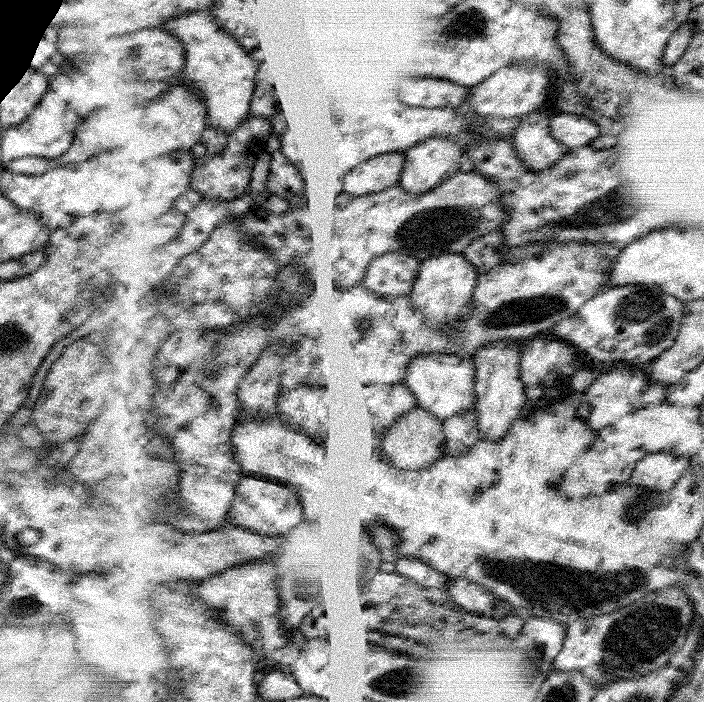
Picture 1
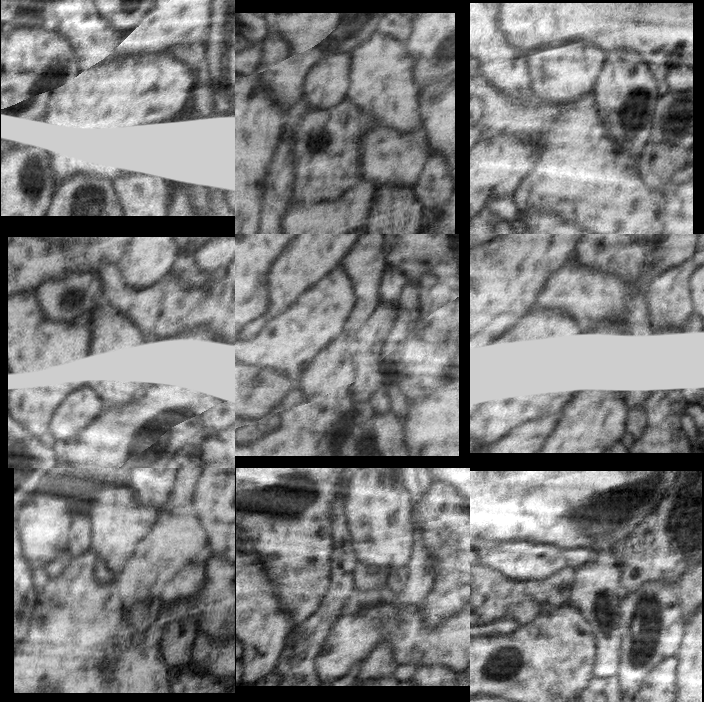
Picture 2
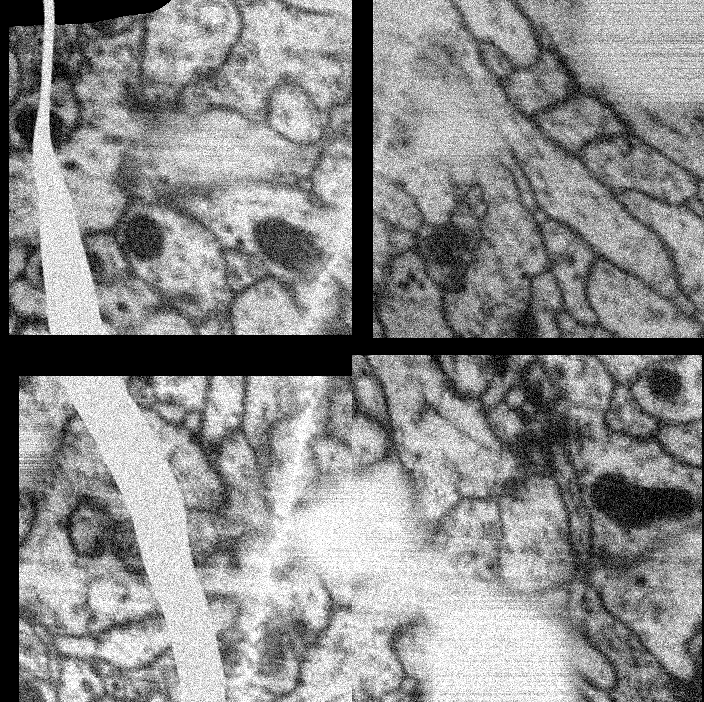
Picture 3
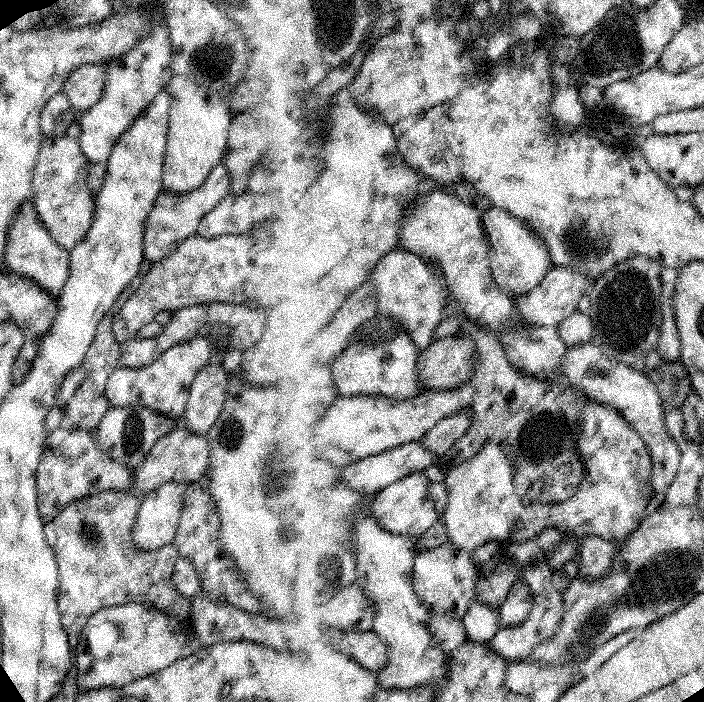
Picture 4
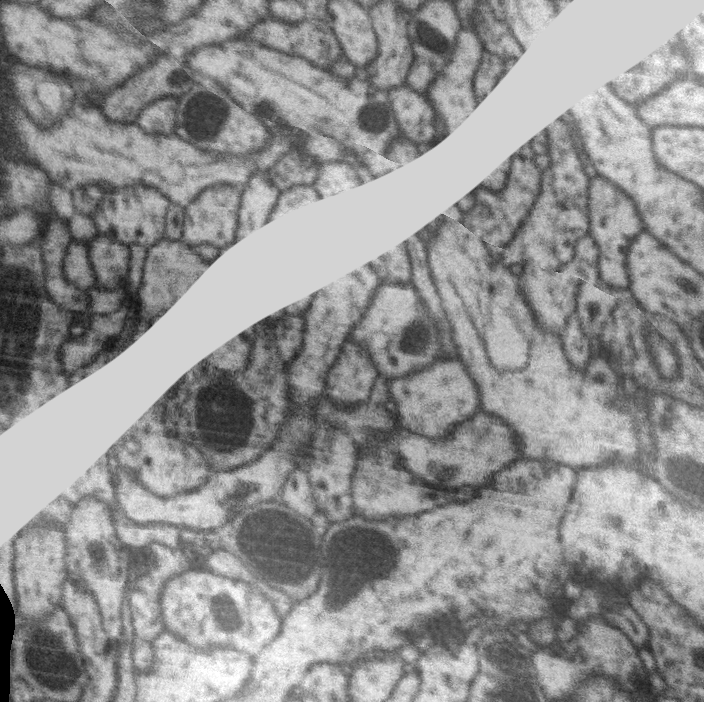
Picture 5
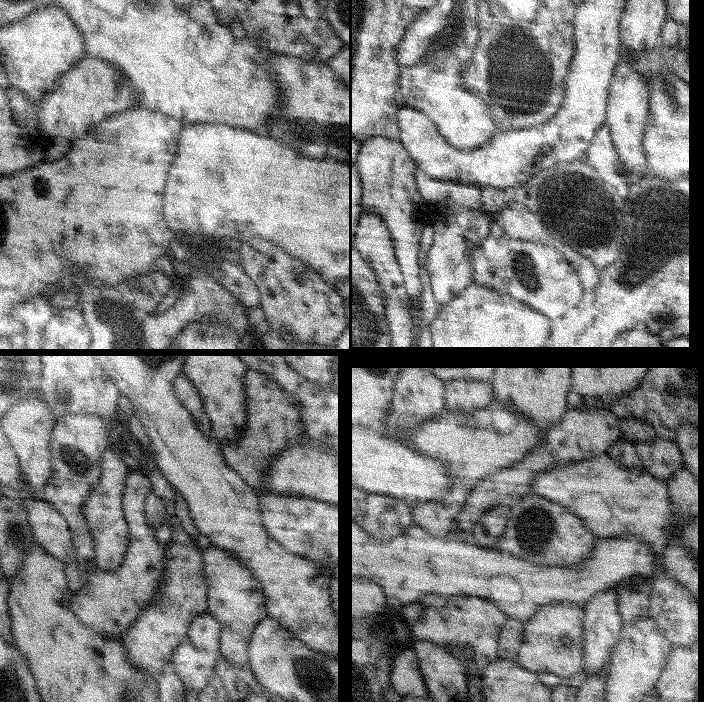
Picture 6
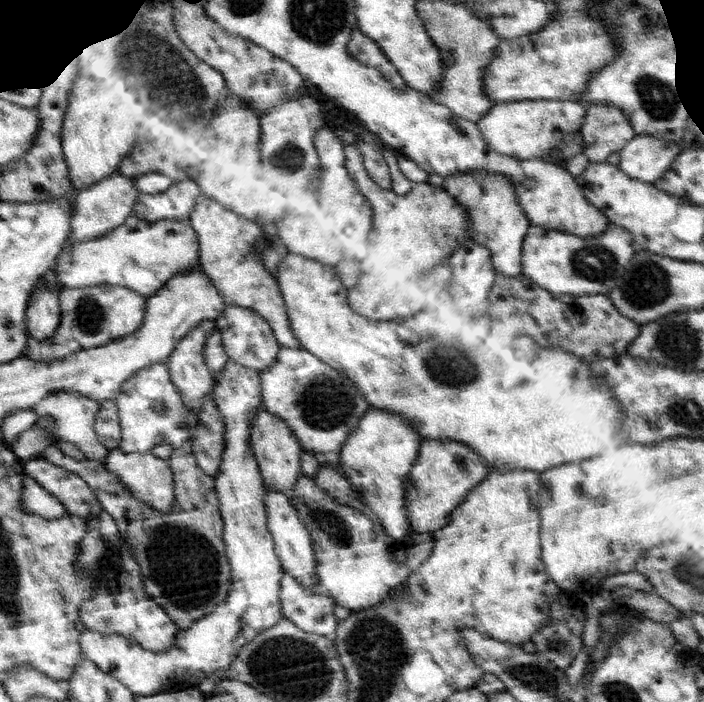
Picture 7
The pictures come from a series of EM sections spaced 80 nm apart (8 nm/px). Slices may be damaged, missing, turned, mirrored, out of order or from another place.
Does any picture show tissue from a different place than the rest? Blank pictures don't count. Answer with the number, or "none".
none

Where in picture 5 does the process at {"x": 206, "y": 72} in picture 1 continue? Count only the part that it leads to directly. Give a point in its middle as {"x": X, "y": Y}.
{"x": 683, "y": 104}

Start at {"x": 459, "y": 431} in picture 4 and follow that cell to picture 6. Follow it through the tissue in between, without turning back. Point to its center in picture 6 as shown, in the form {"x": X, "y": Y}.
{"x": 590, "y": 696}

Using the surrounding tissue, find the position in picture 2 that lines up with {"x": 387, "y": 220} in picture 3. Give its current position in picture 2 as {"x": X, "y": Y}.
{"x": 81, "y": 427}

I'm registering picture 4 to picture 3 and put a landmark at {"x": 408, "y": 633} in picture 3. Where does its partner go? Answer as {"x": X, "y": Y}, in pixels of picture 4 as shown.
{"x": 549, "y": 148}

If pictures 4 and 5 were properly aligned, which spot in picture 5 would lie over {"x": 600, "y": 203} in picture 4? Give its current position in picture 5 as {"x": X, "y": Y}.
{"x": 382, "y": 585}

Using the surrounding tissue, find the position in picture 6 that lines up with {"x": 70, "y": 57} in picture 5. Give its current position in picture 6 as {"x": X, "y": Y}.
{"x": 408, "y": 484}

